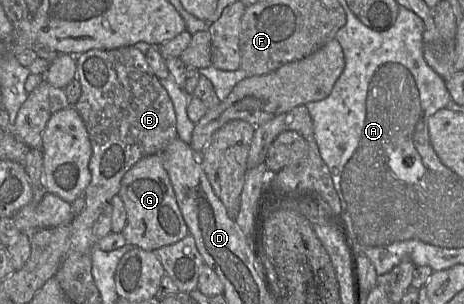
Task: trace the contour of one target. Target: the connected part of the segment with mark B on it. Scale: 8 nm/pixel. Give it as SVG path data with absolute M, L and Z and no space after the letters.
M134 46L111 50L91 49L76 56L76 79L81 84L81 96L74 104L81 116L91 143L92 155L89 161L91 181L84 190L85 208L75 215L70 223L70 252L90 254L96 244L93 226L104 208L118 195L124 174L140 159L148 155L162 153L175 138L176 115L173 103L160 84L159 79L150 69L145 55Z

